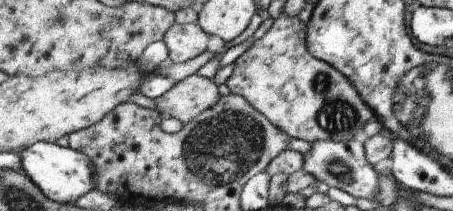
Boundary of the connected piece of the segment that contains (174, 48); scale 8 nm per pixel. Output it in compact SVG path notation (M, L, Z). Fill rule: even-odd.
M198 23L179 24L166 35L170 58L175 63L187 63L197 59L209 49L210 34Z

